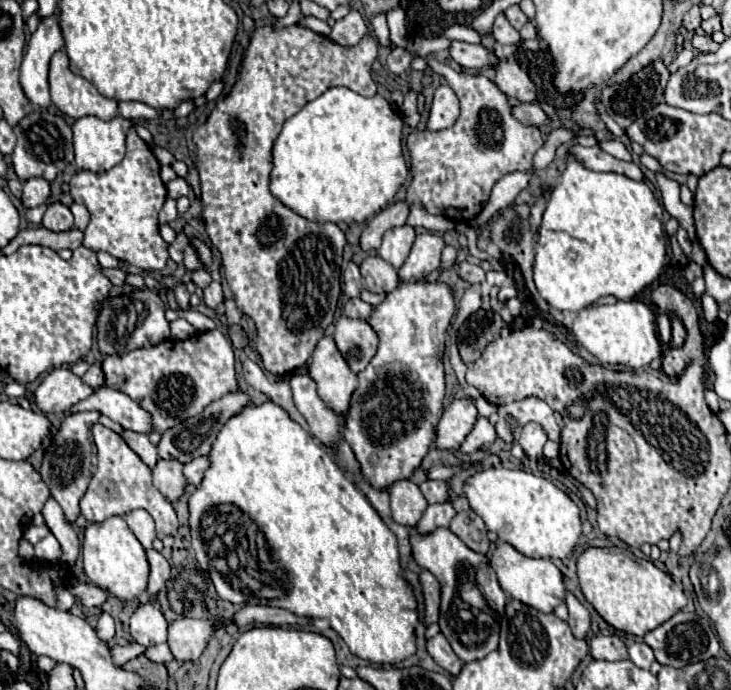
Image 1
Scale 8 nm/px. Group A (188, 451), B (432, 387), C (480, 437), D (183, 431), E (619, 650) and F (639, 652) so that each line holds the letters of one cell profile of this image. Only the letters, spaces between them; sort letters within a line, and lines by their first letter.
A D
B
C
E
F

